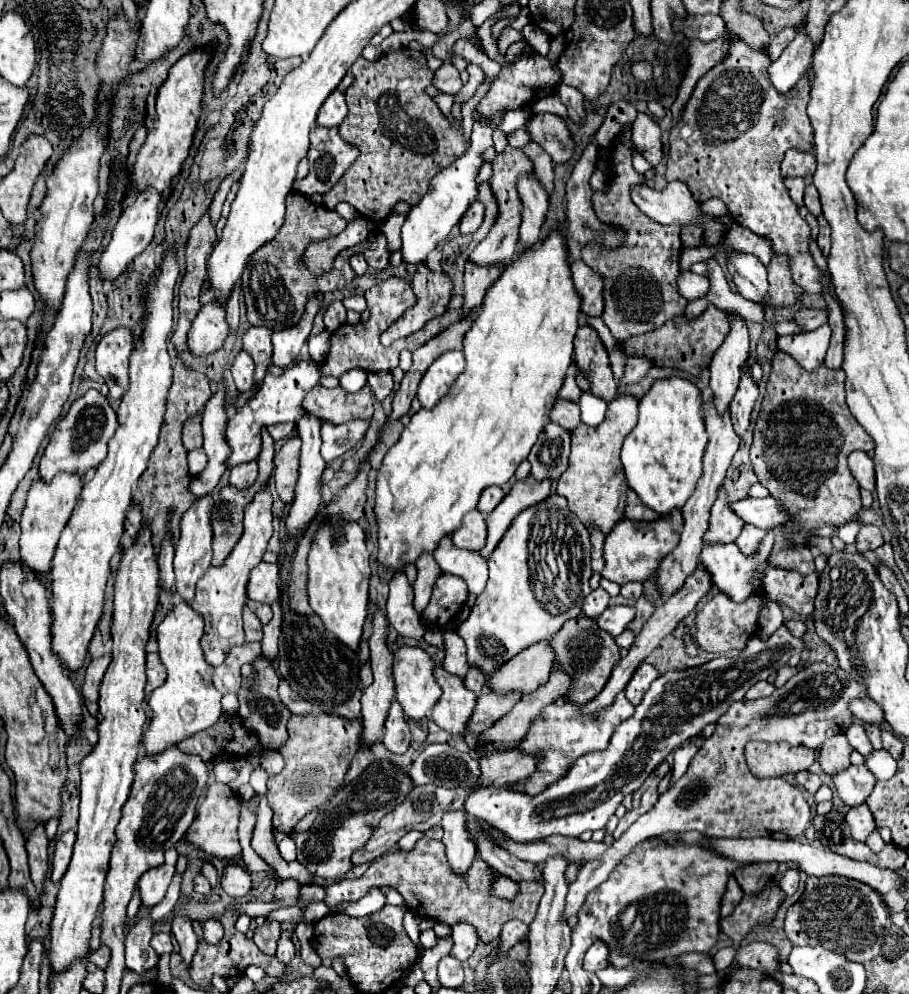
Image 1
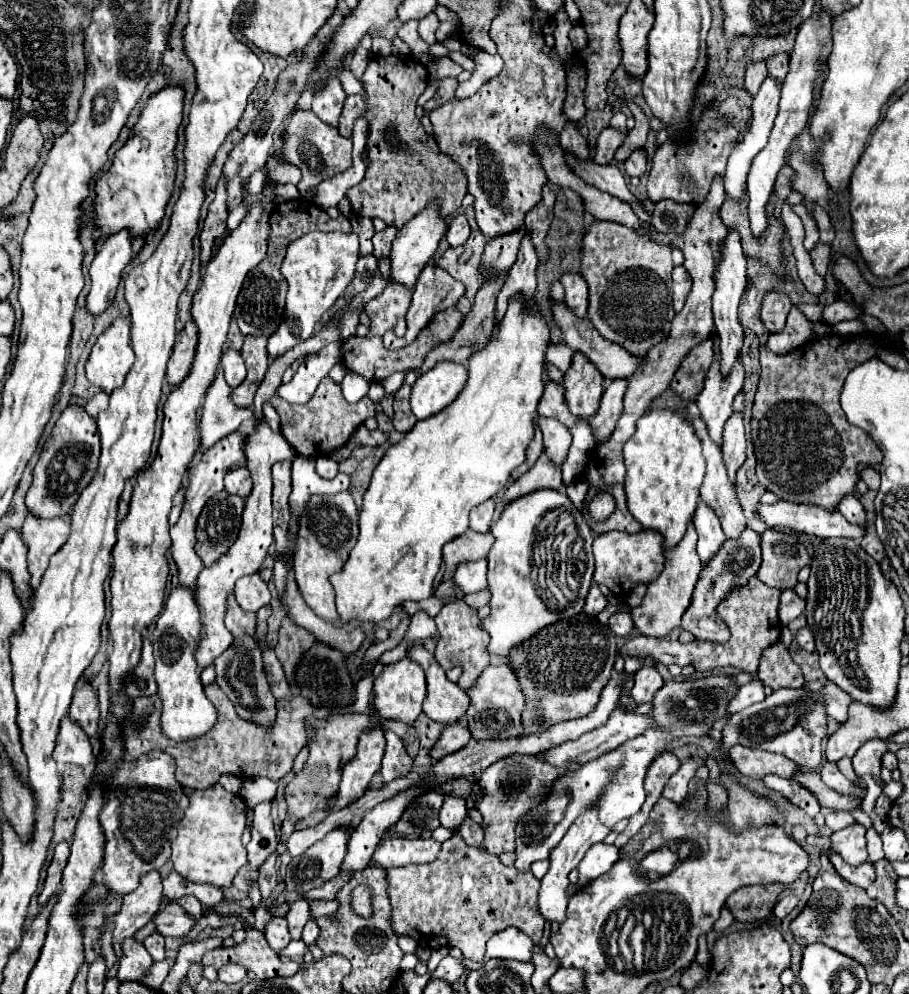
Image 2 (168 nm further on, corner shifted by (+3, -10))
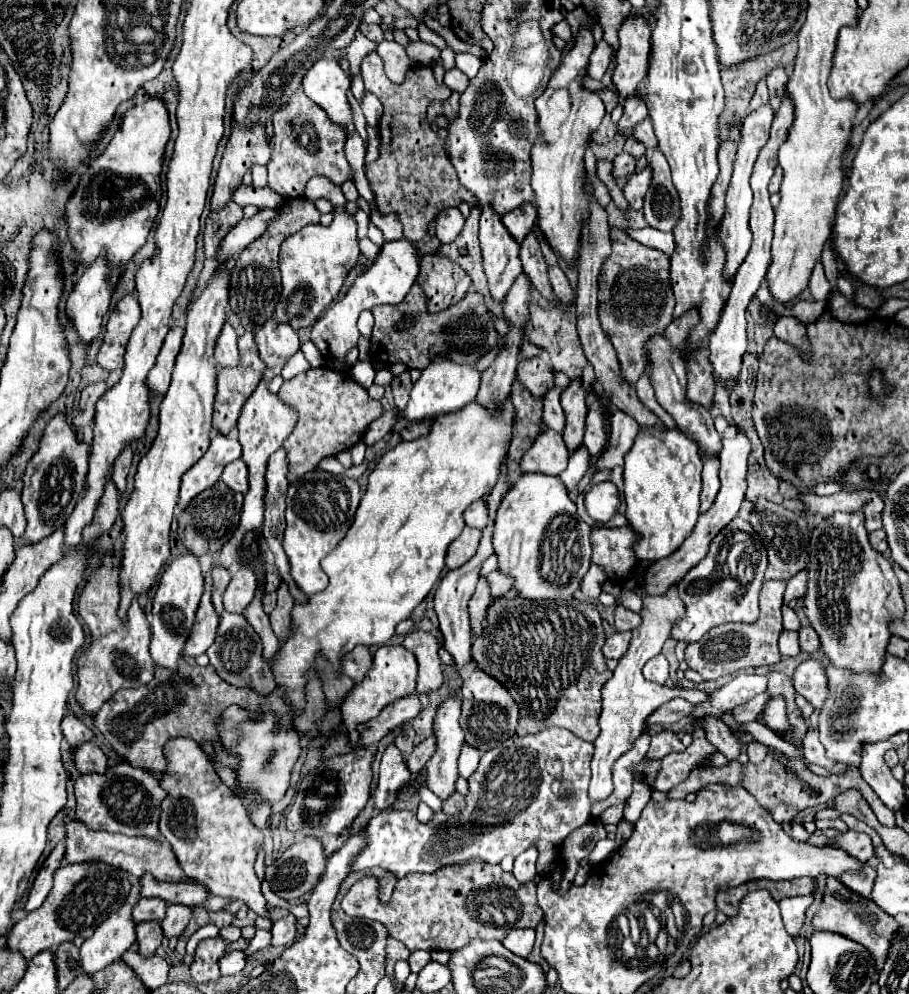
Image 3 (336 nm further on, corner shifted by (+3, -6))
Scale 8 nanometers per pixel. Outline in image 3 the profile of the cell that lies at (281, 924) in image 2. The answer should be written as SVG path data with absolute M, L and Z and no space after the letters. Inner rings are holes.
M169 740L165 744L165 756L167 768L159 782L169 798L161 804L159 832L173 846L183 872L191 880L205 884L213 894L243 900L253 912L267 918L267 902L253 870L263 834L253 826L241 800L219 780L215 768L195 740Z

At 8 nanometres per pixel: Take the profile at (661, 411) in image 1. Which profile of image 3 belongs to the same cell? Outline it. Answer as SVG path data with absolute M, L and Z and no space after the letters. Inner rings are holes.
M641 430L631 452L625 456L625 518L629 528L641 536L633 544L637 560L655 562L671 556L693 532L699 516L701 458L697 444L679 430Z

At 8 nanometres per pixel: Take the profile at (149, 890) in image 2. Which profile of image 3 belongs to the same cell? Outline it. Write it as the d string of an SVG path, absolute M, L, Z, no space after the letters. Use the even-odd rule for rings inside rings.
M133 884L127 902L121 910L113 912L103 924L89 936L81 952L81 966L87 974L95 974L103 970L107 964L119 960L135 942L135 922L131 920L131 908L141 898L139 884Z

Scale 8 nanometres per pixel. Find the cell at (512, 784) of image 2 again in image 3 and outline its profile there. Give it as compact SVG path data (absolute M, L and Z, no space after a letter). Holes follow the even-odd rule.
M739 674L729 684L725 684L721 690L711 694L711 702L705 702L701 706L693 706L683 698L673 698L673 700L661 704L655 712L651 712L651 716L647 716L647 724L645 724L639 740L635 740L635 746L631 746L615 762L615 768L611 770L613 786L615 786L613 794L599 804L591 802L588 796L588 786L591 780L590 762L594 753L593 742L575 736L567 728L555 728L555 726L543 728L539 734L533 734L533 736L523 736L523 738L513 736L511 740L505 740L499 748L487 750L481 756L479 768L469 778L469 792L465 796L465 808L459 816L447 816L445 812L437 812L437 814L433 814L433 818L427 824L421 824L411 810L385 810L385 812L375 814L365 828L365 846L355 854L355 858L351 862L351 872L363 872L365 868L383 868L399 880L411 872L435 872L437 868L443 868L447 864L465 864L467 860L483 860L487 864L499 864L503 860L503 856L515 858L521 852L525 852L527 848L535 846L539 852L539 860L537 860L539 878L547 878L553 884L553 892L557 892L559 882L563 878L563 870L565 870L565 862L561 860L561 854L559 854L563 840L573 830L587 824L589 820L599 818L599 814L605 808L609 808L613 804L621 804L631 796L631 788L633 788L631 766L645 758L649 740L651 740L649 732L651 732L653 724L669 726L669 724L679 722L685 716L699 718L699 716L703 716L703 712L719 718L723 710L733 710L735 706L749 702L751 698L755 698L757 694L763 694L765 690L767 690L767 676Z

